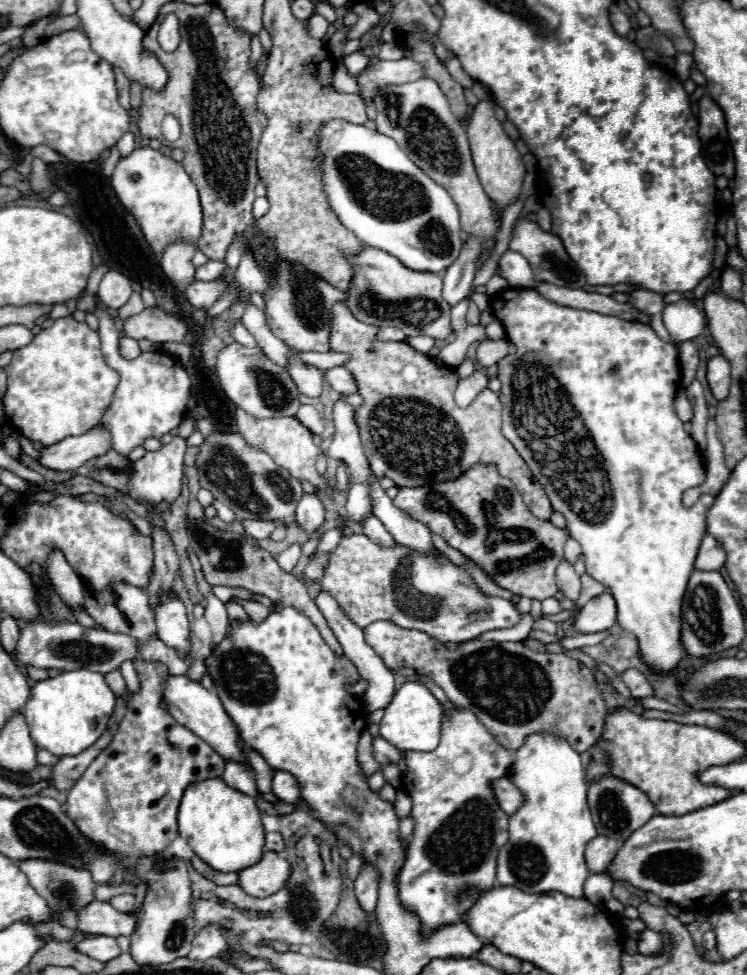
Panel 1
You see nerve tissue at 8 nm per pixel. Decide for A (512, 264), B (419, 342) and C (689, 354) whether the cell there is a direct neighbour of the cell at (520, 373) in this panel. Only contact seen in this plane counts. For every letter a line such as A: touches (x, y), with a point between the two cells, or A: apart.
A: touches (520, 288)
B: apart
C: touches (680, 364)

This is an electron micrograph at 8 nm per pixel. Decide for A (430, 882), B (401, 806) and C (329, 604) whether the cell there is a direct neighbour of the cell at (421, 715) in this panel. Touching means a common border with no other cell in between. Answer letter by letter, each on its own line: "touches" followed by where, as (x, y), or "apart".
A: touches (438, 742)
B: apart
C: touches (392, 698)

